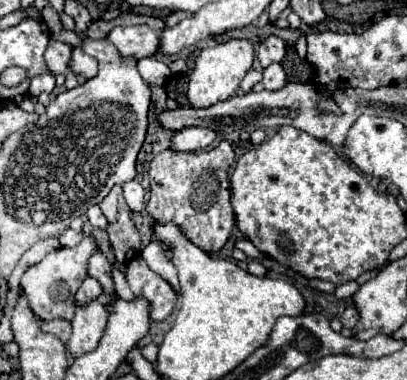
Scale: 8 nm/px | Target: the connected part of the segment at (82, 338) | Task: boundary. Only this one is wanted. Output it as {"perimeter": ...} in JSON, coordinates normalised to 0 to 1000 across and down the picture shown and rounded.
{"perimeter":[[[241,789],[221,795],[216,805],[187,811],[187,832],[177,837],[177,884],[162,905],[182,942],[226,926],[241,911],[260,863],[260,842],[265,821]]]}

